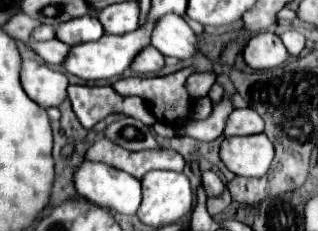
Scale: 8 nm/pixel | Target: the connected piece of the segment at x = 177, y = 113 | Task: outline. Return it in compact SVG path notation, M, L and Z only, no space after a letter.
M182 69L164 77L130 77L116 81L112 87L120 95L138 95L156 105L152 111L156 119L178 127L190 115L190 97L184 89L184 81L190 73L192 69Z

